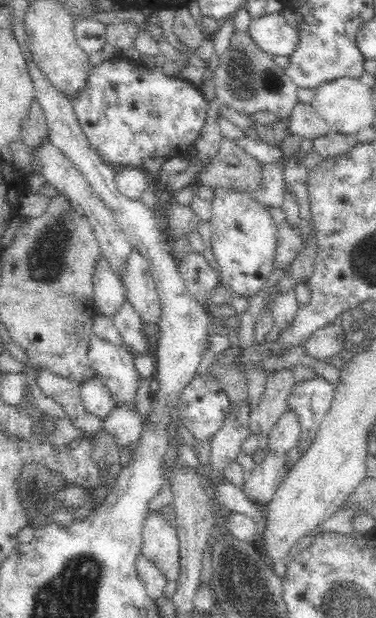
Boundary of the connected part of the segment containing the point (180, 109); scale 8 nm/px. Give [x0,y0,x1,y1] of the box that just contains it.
[73,55,208,167]

